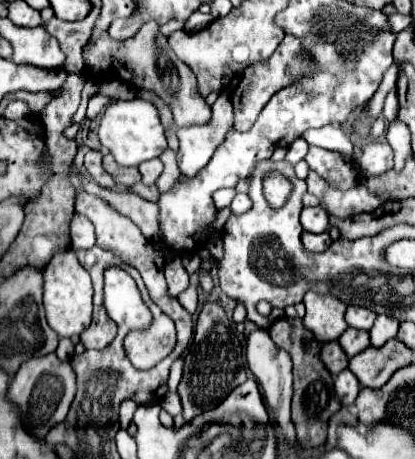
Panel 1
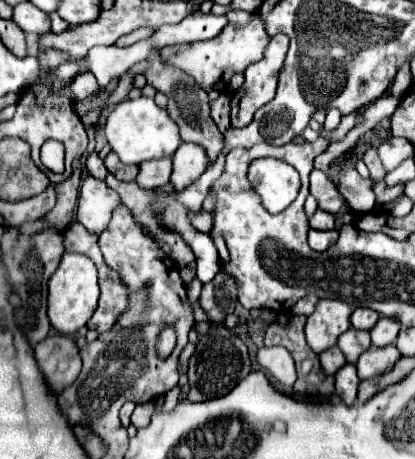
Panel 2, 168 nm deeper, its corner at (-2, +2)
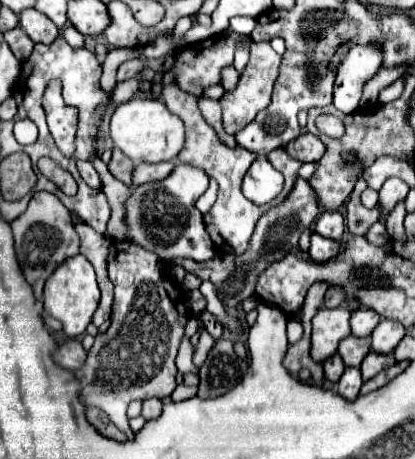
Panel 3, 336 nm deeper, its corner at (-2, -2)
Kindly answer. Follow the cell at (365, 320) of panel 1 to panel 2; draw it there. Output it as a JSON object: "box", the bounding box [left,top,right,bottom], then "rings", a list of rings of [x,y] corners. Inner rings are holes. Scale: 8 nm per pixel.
{"box":[351,309,379,329],"rings":[[[355,309],[351,313],[351,325],[355,329],[371,329],[379,321],[379,313],[373,309]]]}

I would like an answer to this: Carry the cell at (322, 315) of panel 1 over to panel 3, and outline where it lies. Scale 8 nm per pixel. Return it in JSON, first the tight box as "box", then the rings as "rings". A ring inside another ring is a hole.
{"box":[311,307,351,363],"rings":[[[321,307],[317,311],[317,315],[313,317],[313,337],[311,337],[313,361],[323,363],[325,359],[329,359],[337,351],[339,341],[351,335],[349,317],[351,313],[343,307],[337,309]]]}

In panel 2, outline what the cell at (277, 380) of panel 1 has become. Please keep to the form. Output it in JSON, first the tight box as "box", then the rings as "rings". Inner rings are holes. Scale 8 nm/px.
{"box":[257,347,297,389],"rings":[[[261,347],[257,353],[257,363],[277,387],[281,387],[281,389],[293,387],[297,375],[295,375],[293,357],[289,357],[287,349]]]}

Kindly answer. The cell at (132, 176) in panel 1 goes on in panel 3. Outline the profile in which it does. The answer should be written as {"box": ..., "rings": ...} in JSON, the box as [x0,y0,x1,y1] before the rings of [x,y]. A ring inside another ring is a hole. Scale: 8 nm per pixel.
{"box":[109,149,133,185],"rings":[[[113,149],[113,157],[109,161],[109,171],[115,179],[123,181],[125,185],[131,185],[131,175],[133,175],[133,161],[129,161],[129,157],[125,157],[119,149]]]}

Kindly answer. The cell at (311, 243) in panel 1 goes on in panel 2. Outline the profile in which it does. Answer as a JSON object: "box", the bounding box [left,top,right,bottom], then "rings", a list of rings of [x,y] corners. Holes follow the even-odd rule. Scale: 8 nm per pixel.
{"box":[309,229,339,251],"rings":[[[311,229],[309,231],[309,245],[315,249],[315,251],[325,251],[329,245],[333,245],[337,241],[339,233],[333,229],[333,231],[317,231],[317,229]]]}

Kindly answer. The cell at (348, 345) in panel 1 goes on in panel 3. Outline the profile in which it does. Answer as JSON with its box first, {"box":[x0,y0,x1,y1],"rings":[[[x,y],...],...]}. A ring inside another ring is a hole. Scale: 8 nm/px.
{"box":[337,335,371,367],"rings":[[[353,335],[345,337],[339,343],[339,349],[337,349],[337,353],[341,355],[341,359],[347,367],[359,367],[369,351],[371,351],[369,339],[359,339],[359,337],[353,337]]]}

